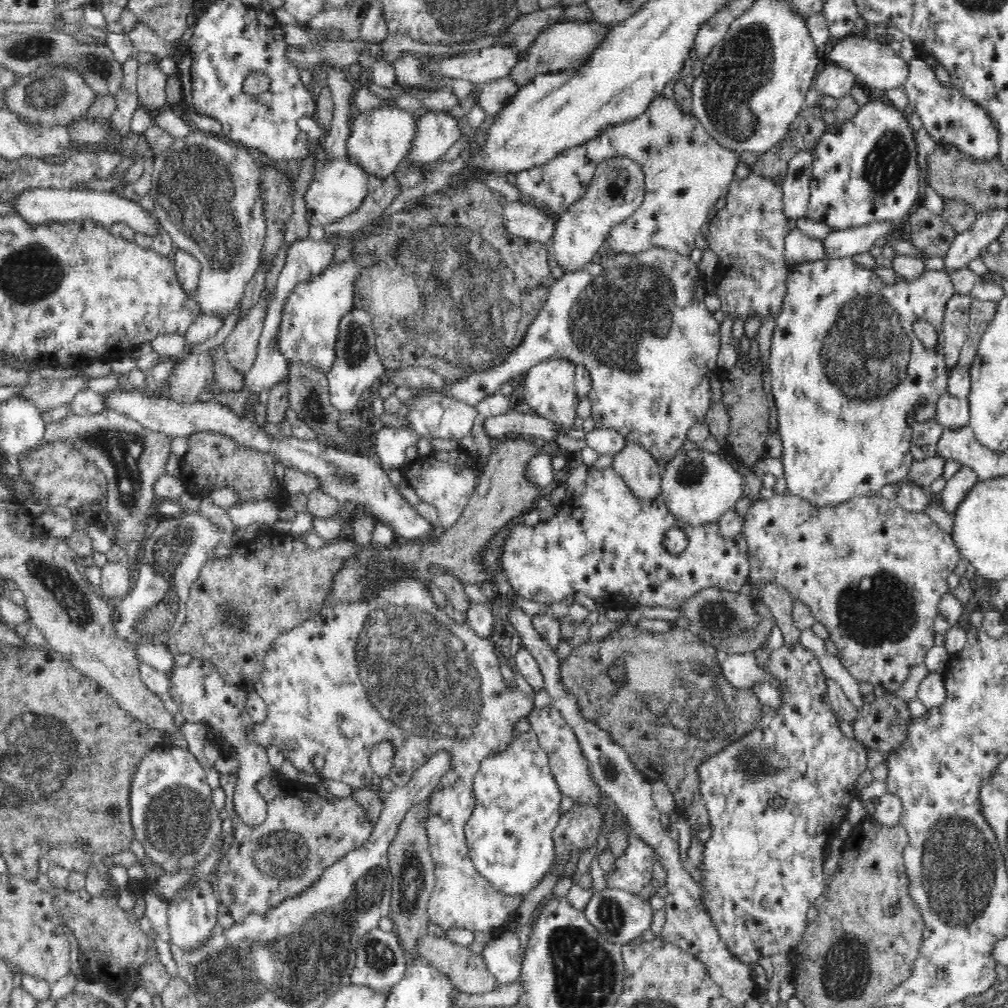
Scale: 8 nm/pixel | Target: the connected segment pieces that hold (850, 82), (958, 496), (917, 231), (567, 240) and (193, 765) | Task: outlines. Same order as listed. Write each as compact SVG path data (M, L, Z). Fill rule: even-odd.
M831 63L823 64L819 73L815 76L814 82L820 91L837 100L850 93L850 90L857 83L856 74L840 65Z
M962 466L961 470L947 481L946 487L940 494L940 505L944 512L948 512L954 518L954 512L978 481L976 473Z
M923 204L916 206L909 214L908 233L915 248L924 252L927 258L945 258L956 236L948 221Z
M612 158L597 165L586 196L574 202L562 218L555 220L551 263L558 264L565 273L576 272L591 264L596 253L601 251L609 228L628 218L641 203L643 194L643 170L636 162L628 158Z
M163 745L152 750L138 764L130 788L134 838L142 843L148 858L162 866L164 874L208 856L224 825L213 805L206 772L188 749Z

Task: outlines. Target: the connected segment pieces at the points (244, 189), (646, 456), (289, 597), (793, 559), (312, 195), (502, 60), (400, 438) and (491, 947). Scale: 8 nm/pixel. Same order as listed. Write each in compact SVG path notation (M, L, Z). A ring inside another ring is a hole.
M193 129L188 136L182 139L175 139L173 144L163 151L155 162L150 162L149 168L151 170L151 189L148 194L153 200L152 213L156 216L159 226L170 234L170 237L172 237L172 240L175 242L176 248L192 253L201 265L199 283L197 291L194 294L196 301L200 303L201 312L218 313L226 318L243 298L245 288L255 273L256 268L258 268L258 264L262 258L261 253L266 238L266 215L264 215L265 188L264 185L262 185L262 171L258 168L256 161L254 161L252 151L246 146L229 142L222 136L203 134Z
M626 440L625 445L614 454L611 467L614 471L627 483L633 492L643 500L654 500L656 496L661 495L661 472L663 468L661 463L649 454L640 443L636 441Z
M268 528L259 537L243 539L227 557L212 557L192 583L185 621L166 644L170 651L206 660L217 670L223 682L252 689L261 677L263 660L271 642L320 613L326 594L330 592L333 572L341 567L341 562L348 554L356 550L356 544L348 535L330 541L320 549L312 548L308 544L300 535L279 534Z
M783 495L774 496L764 501L752 501L743 525L743 534L748 543L748 559L750 559L749 588L750 596L755 599L760 596L760 586L768 584L782 584L796 600L801 601L812 611L817 622L825 626L829 639L834 642L838 649L836 657L839 658L848 673L858 681L867 681L873 684L874 688L880 686L886 692L896 693L906 682L912 668L924 665L928 650L934 646L934 617L939 613L940 598L949 591L947 577L956 568L961 554L958 552L956 543L950 534L940 528L928 514L923 511L912 512L902 509L894 500L887 500L881 496L855 497L846 500L836 506L817 506L798 496Z
M322 147L318 152L318 162L314 168L314 178L310 184L310 190L306 192L306 218L309 224L321 224L336 222L360 208L361 203L368 194L368 181L370 174L352 164L347 157L340 160L325 160Z
M499 43L476 52L466 52L446 60L433 60L426 69L479 85L506 78L518 64L521 52L511 44Z
M380 424L380 428L374 430L373 443L381 465L386 470L403 466L405 450L417 444L420 438L420 433L412 424L402 428Z
M505 930L500 937L493 938L485 946L482 956L499 985L521 978L523 961L520 958L520 940L514 931Z

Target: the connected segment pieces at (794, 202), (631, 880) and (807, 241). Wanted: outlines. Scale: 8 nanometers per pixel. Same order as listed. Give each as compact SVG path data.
M810 150L798 152L789 161L782 188L784 214L786 214L790 224L805 217L812 165L813 152Z
M632 836L622 856L615 859L614 870L604 876L606 888L622 889L638 895L652 878L656 864L654 850L640 837Z
M792 227L786 236L785 258L790 265L826 259L822 241L809 237L797 227Z

